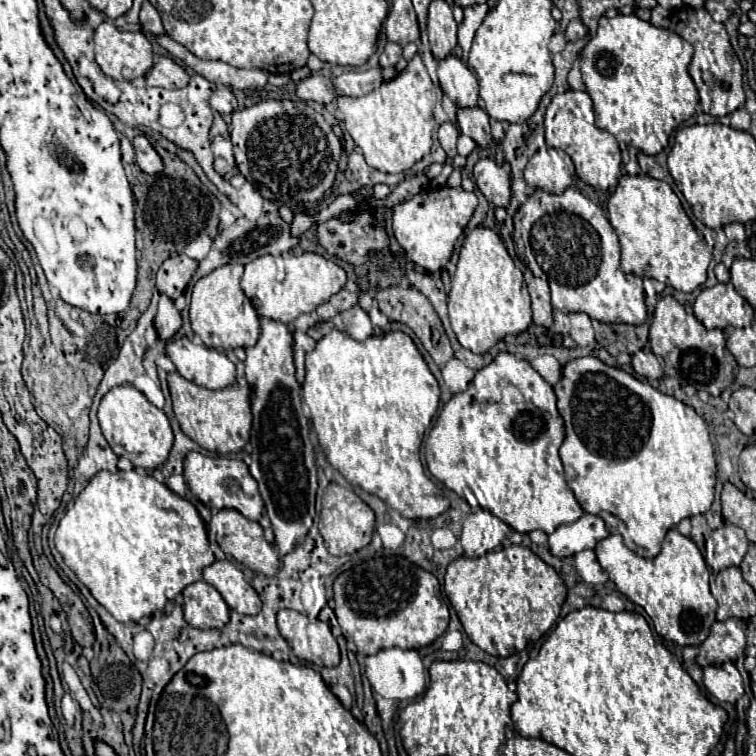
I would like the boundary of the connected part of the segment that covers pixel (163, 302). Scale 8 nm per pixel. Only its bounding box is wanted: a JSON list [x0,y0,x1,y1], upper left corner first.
[154,295,182,341]

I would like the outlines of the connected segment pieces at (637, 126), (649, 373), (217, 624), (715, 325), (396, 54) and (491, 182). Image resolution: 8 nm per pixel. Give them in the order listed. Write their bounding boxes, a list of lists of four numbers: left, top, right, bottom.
[[580,13,700,155],[632,349,664,379],[184,581,230,629],[694,283,754,329],[380,43,402,67],[474,157,510,207]]

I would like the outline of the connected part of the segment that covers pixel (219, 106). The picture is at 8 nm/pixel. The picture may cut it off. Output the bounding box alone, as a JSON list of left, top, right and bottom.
[210,87,236,115]

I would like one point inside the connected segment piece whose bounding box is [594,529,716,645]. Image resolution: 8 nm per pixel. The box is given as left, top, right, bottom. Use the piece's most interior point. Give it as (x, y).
(673, 588)

